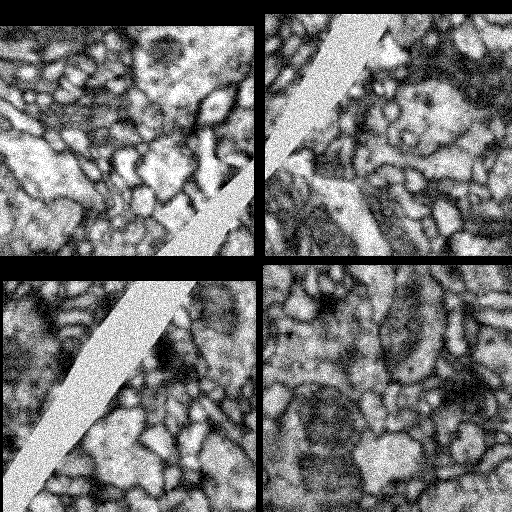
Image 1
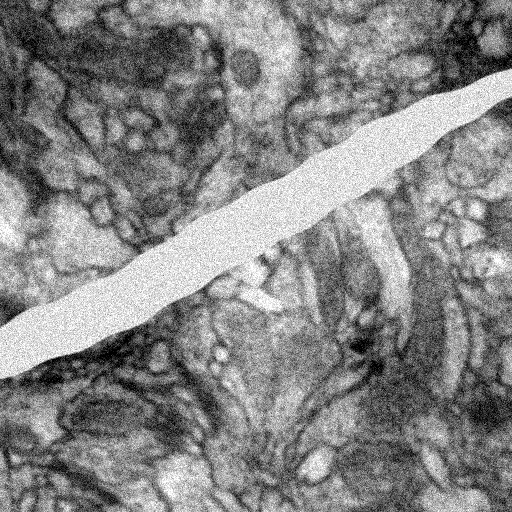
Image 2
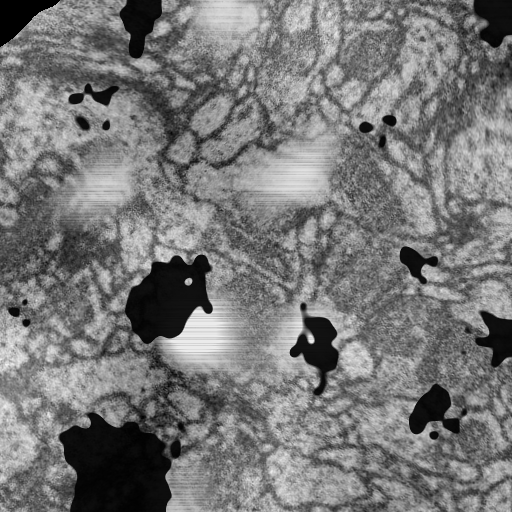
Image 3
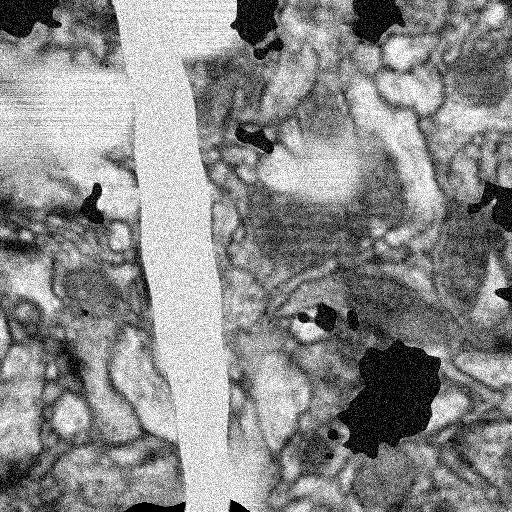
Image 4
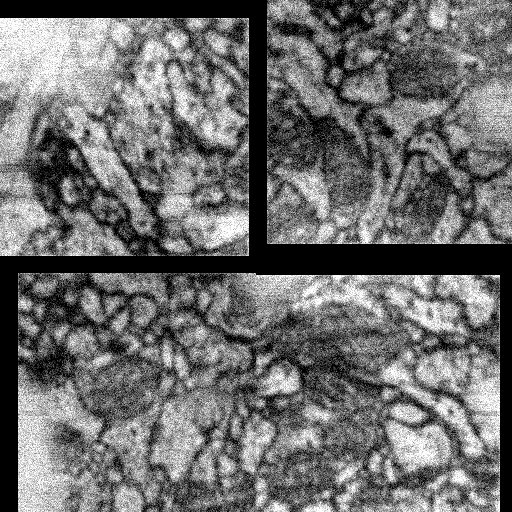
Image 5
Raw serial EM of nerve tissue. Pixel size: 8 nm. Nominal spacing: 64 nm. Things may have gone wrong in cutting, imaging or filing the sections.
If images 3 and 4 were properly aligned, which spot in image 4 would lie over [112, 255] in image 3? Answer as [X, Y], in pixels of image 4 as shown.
[257, 92]

